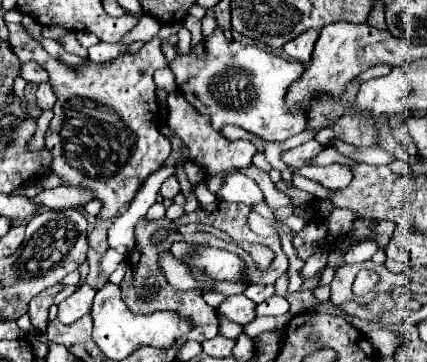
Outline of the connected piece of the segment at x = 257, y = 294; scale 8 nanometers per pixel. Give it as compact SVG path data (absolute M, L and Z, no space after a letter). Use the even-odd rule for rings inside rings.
M249 285L245 295L247 295L251 301L255 301L255 303L263 303L263 301L269 299L271 295L275 295L275 287L273 287L273 285Z

